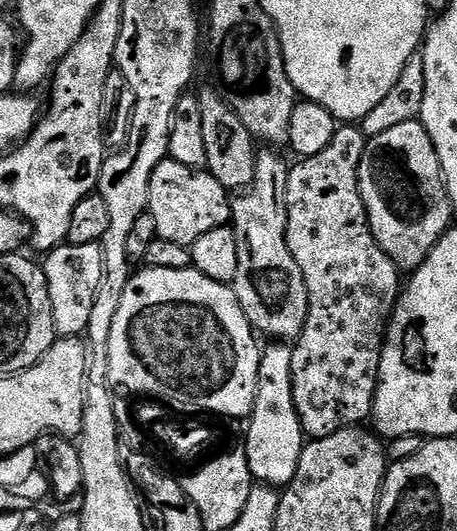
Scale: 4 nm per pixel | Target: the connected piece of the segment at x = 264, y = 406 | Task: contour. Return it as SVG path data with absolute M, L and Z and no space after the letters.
M273 341L262 350L259 361L259 381L255 393L253 412L248 417L249 432L245 435L243 450L247 465L258 484L278 489L284 488L295 477L295 469L301 460L307 436L301 430L299 413L295 409L293 396L293 374L291 361L293 347L285 341Z

